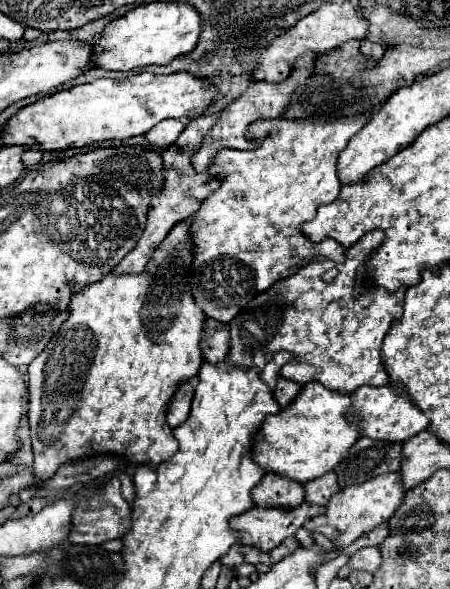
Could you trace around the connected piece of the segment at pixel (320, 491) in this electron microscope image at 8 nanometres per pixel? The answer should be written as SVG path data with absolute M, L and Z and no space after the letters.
M327 473L319 479L313 479L303 485L305 487L305 501L315 503L315 505L327 505L329 497L339 491L337 477L333 473Z

